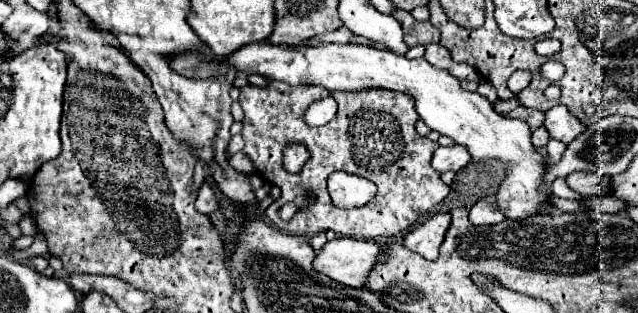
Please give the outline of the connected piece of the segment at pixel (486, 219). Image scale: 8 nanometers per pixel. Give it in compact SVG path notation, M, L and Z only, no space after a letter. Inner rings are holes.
M487 195L483 199L479 199L471 211L469 211L469 221L473 225L495 225L501 223L505 219L505 215L497 209L497 197L495 195Z

